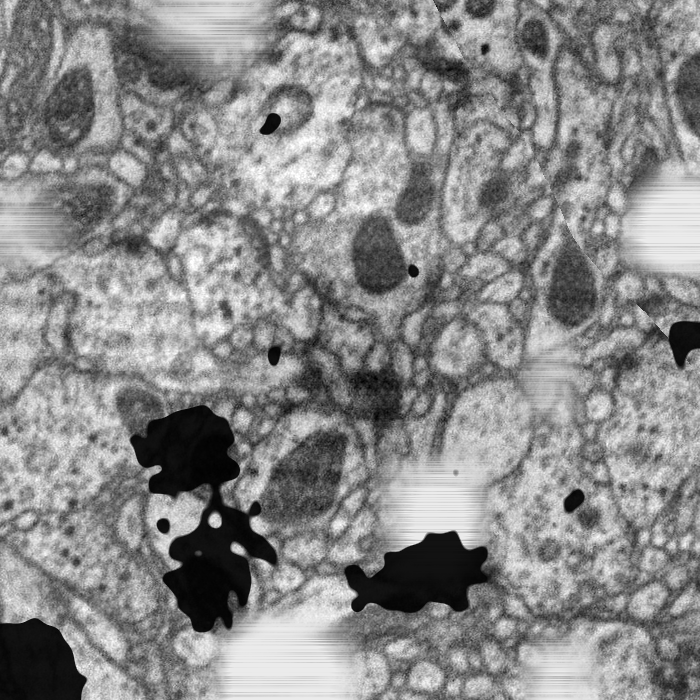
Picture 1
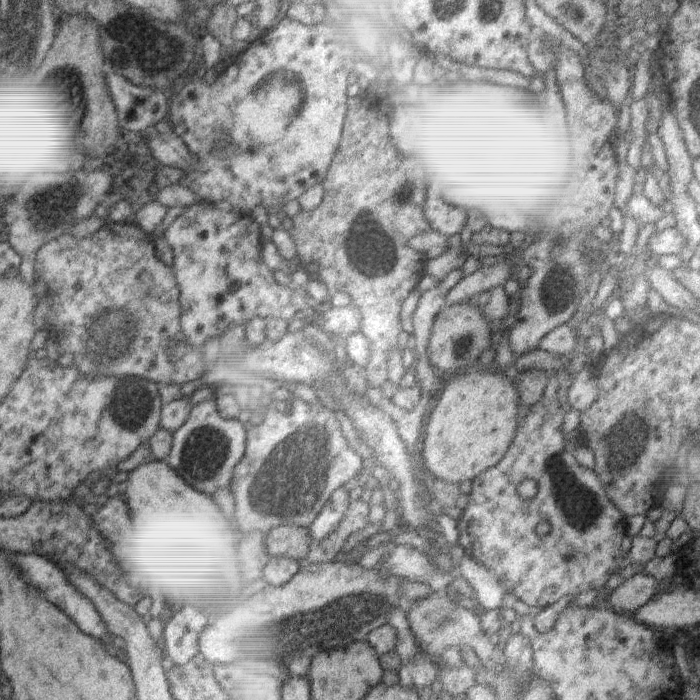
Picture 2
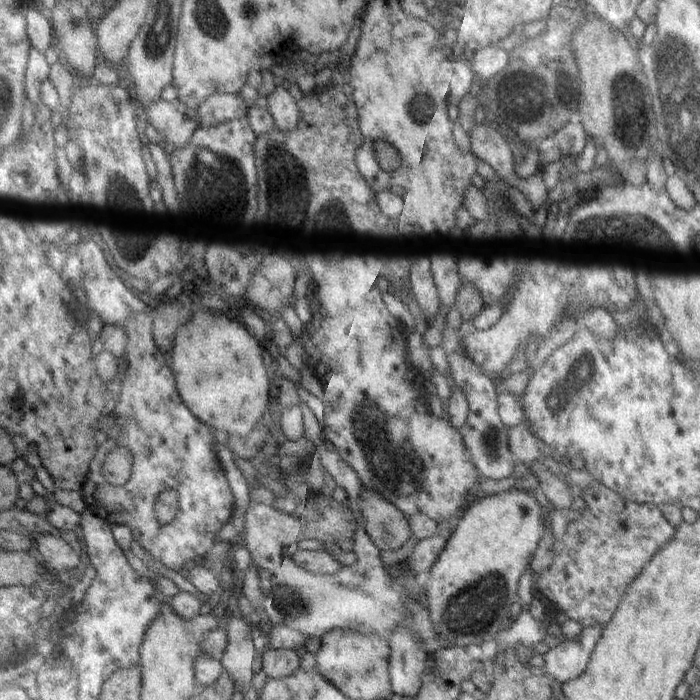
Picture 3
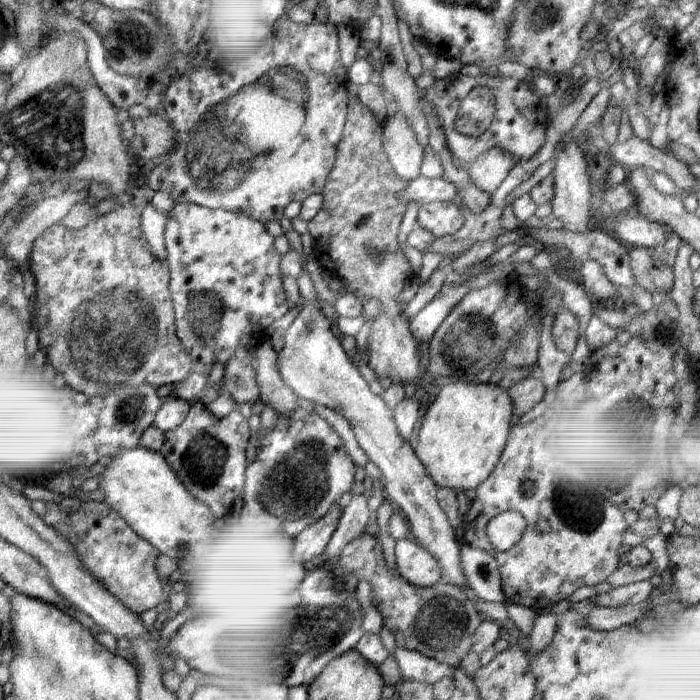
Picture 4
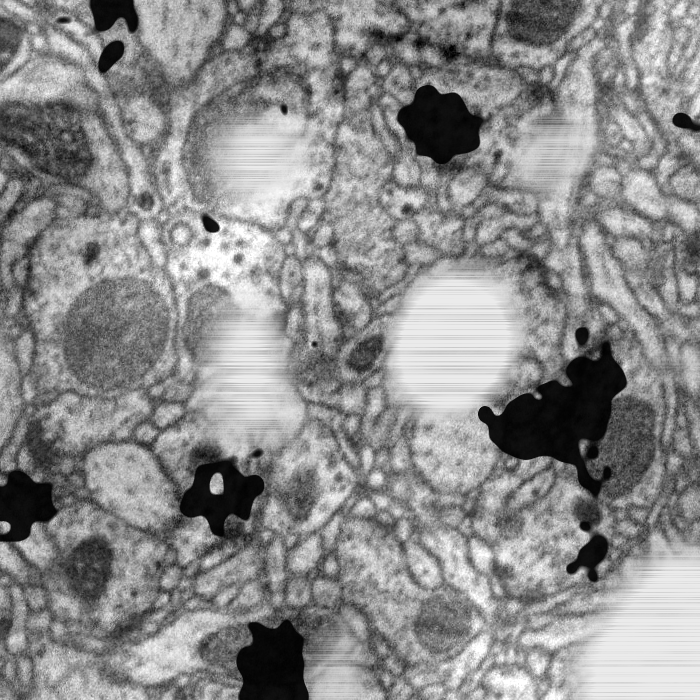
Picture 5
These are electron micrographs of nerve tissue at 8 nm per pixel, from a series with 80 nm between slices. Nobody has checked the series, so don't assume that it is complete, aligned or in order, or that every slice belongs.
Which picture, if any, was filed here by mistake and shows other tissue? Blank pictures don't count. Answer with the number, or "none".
none

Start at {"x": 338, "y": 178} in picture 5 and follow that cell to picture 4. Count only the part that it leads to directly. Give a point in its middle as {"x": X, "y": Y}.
{"x": 356, "y": 234}

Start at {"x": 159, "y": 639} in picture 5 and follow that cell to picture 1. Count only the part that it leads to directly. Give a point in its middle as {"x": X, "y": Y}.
{"x": 332, "y": 615}

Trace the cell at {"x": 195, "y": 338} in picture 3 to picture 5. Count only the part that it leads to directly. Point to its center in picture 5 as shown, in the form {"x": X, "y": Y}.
{"x": 459, "y": 435}

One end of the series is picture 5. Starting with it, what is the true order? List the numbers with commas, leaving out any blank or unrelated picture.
5, 4, 2, 1, 3

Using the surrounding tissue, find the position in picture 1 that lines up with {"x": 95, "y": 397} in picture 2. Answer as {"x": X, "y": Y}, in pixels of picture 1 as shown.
{"x": 104, "y": 409}

